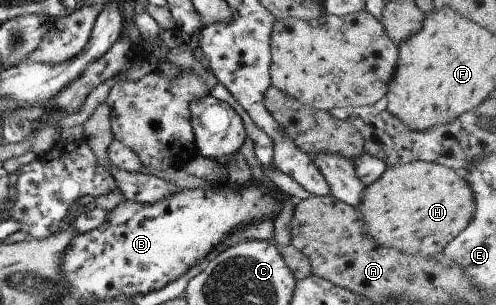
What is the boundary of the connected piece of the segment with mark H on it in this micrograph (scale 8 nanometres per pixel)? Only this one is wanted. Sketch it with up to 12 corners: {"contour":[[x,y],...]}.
{"contour":[[386,166],[356,209],[366,237],[434,257],[475,207],[459,172]]}

